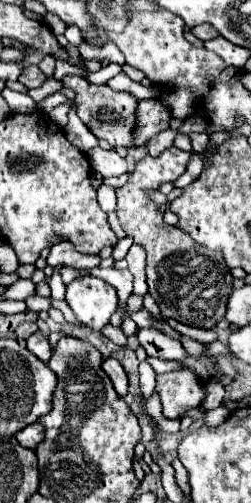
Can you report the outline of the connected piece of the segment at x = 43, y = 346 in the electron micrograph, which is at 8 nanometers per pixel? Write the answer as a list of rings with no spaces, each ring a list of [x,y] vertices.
[[[36,331],[34,335],[30,335],[28,339],[26,339],[26,345],[28,345],[28,351],[32,351],[40,361],[48,361],[50,359],[50,355],[52,355],[52,347],[50,347],[50,343],[48,343],[48,339],[40,333],[40,331]]]

